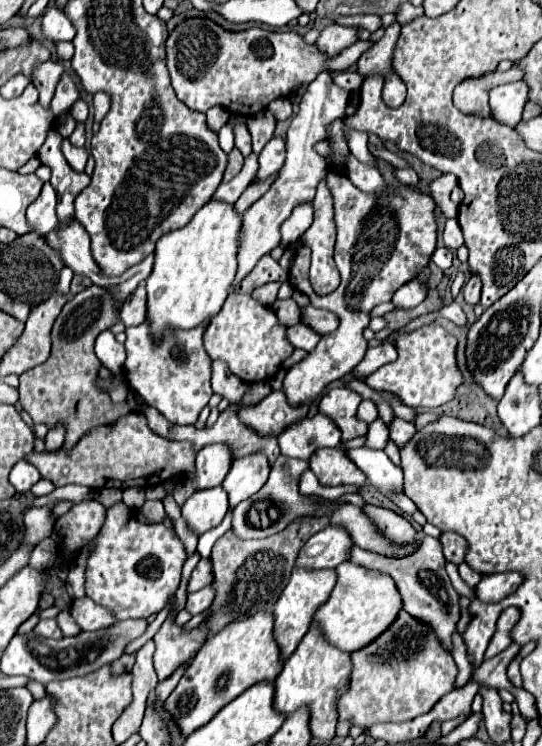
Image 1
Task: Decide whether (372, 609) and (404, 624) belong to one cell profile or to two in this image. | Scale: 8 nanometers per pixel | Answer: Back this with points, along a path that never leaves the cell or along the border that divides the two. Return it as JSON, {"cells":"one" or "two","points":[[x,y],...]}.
{"cells":"two","points":[[350,653],[364,648],[369,642],[380,636],[393,623],[393,620],[397,618],[399,610],[402,609]]}

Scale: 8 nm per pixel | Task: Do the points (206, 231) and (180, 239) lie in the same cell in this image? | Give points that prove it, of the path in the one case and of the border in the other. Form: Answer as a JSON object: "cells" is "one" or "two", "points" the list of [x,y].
{"cells":"one","points":[[191,239]]}

